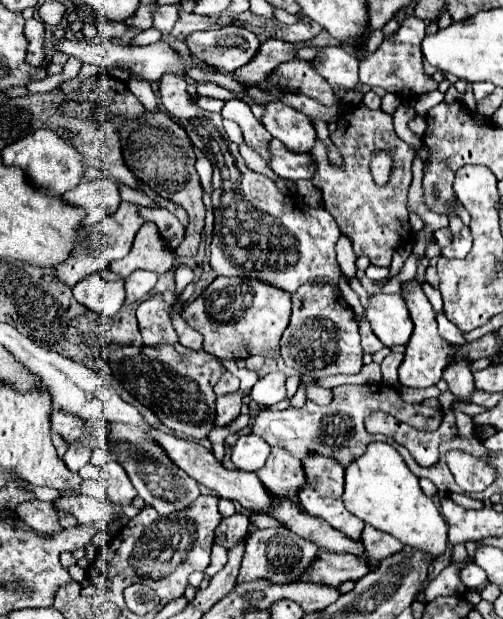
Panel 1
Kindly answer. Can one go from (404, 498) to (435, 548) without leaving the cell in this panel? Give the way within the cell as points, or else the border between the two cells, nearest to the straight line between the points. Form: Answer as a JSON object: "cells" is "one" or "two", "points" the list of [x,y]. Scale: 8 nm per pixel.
{"cells":"one","points":[[418,524]]}

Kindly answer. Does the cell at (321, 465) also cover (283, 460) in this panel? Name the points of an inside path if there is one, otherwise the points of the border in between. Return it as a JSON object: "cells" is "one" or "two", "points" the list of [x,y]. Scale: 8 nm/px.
{"cells":"two","points":[[299,501],[297,493],[299,492],[299,489],[303,489],[305,484],[305,472],[304,467],[301,463],[301,459]]}

